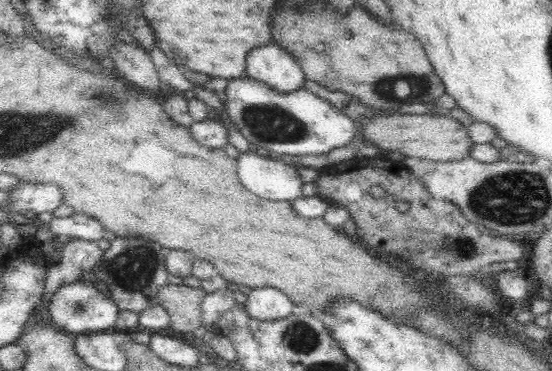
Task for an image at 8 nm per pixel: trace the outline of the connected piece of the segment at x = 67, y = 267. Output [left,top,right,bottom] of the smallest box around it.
[39,240,104,310]

